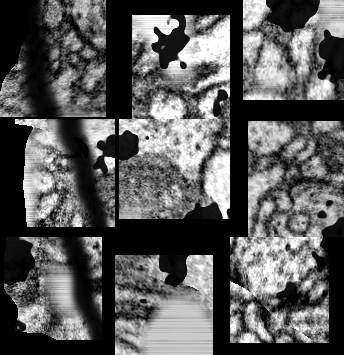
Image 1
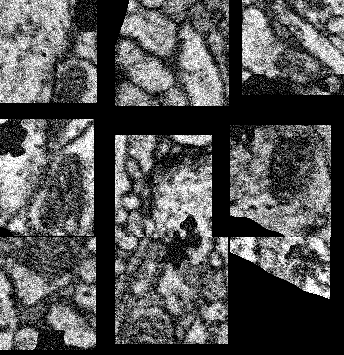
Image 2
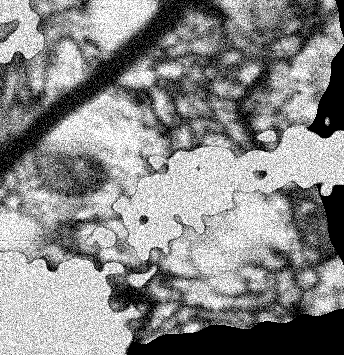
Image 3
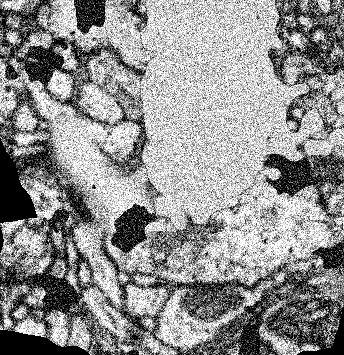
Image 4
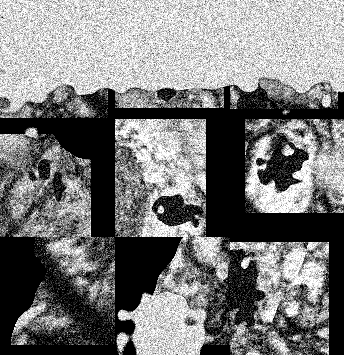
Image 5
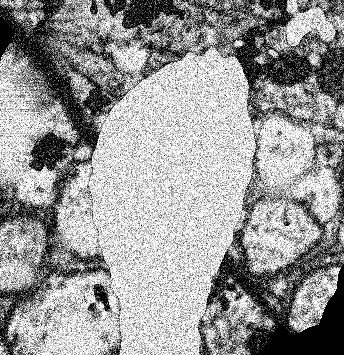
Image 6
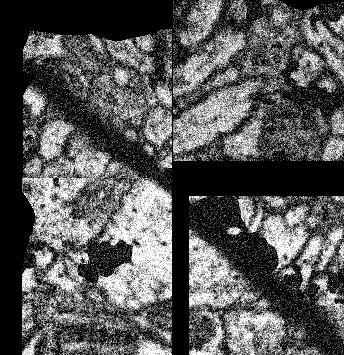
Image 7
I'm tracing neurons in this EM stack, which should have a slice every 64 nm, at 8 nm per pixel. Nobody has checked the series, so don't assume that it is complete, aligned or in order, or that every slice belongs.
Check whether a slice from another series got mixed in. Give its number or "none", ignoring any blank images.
6

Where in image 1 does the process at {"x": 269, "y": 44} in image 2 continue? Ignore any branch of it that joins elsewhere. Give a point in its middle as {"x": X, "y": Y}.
{"x": 263, "y": 136}

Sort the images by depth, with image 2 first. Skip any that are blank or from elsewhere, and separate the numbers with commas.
2, 7, 4, 3, 5, 1

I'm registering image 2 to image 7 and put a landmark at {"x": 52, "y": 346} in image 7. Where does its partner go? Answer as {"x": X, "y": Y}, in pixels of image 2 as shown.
{"x": 50, "y": 229}

